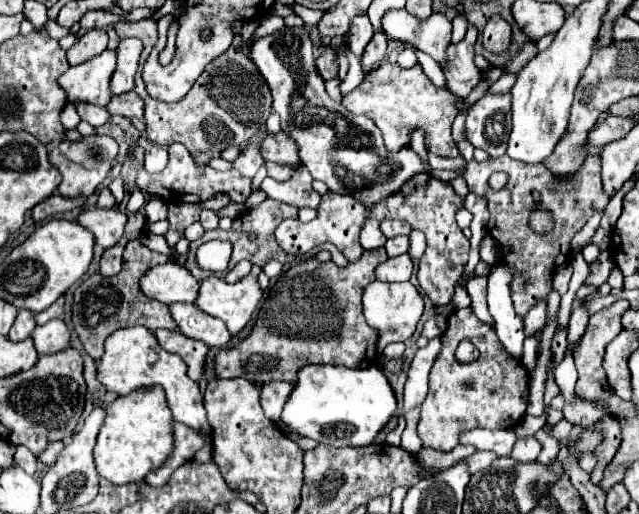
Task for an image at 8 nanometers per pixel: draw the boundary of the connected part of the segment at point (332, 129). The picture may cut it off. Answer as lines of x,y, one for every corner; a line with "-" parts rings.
305,25
293,27
293,43
285,43
285,31
281,31
281,35
259,39
253,45
251,59
271,89
273,109
281,117
281,129
299,145
299,157
311,177
323,181
329,191
347,193
365,205
373,205
399,191
409,177
417,173
433,173
433,167
413,149
405,147
389,151
383,145
375,123
363,115
347,113
341,103
327,95
325,81
319,75
313,57
313,41

